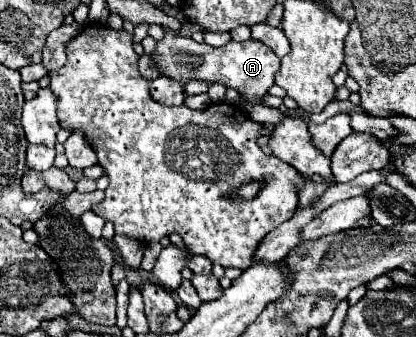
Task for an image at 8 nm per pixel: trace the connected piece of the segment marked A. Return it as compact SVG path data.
M165 31L165 37L157 41L149 57L153 65L157 67L159 75L169 75L169 79L177 79L181 85L185 85L191 79L197 79L197 81L205 81L207 85L221 83L223 87L235 89L245 99L245 103L241 105L245 115L249 115L249 119L253 119L255 123L277 125L285 119L281 111L271 109L263 103L263 95L275 83L273 77L279 69L279 57L261 43L255 43L249 39L243 43L229 41L223 47L211 47L207 43L197 43L191 37Z

